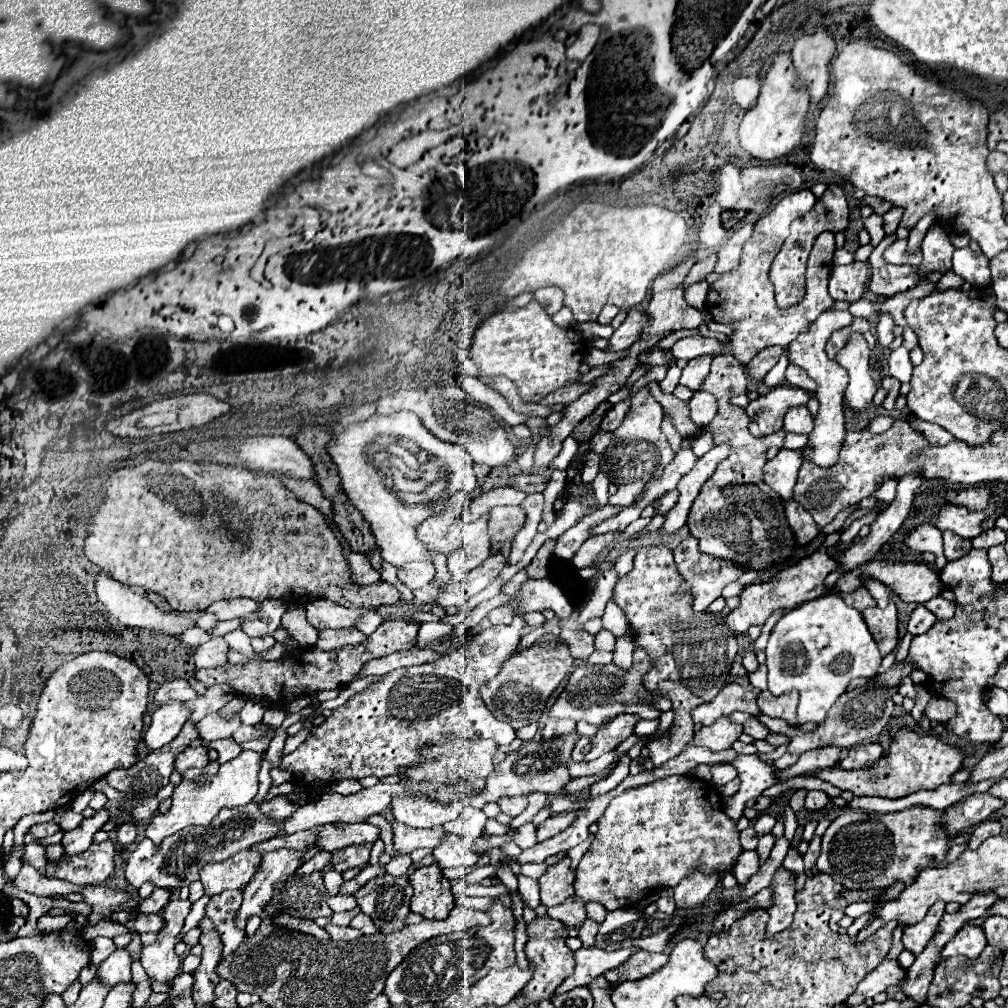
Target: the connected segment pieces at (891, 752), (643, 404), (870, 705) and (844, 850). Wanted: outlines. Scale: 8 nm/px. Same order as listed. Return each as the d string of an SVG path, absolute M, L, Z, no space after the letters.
M910 726L900 728L890 748L884 756L862 770L844 770L840 766L816 770L810 776L816 776L840 790L850 790L854 796L882 796L882 798L904 798L918 790L934 790L940 784L952 784L952 774L962 768L964 752L954 744L940 740L938 734L932 730L914 730Z
M648 386L640 388L632 396L630 412L626 414L622 424L612 432L616 440L602 452L602 458L600 458L600 472L606 472L610 478L610 484L614 486L614 492L608 498L610 504L630 506L634 502L634 496L640 494L640 490L646 486L646 482L656 472L656 468L664 468L672 462L674 452L670 450L668 440L660 432L660 422L662 422L660 404L654 400Z
M896 662L890 672L884 672L884 674L878 674L874 676L868 684L852 690L852 692L846 692L842 694L834 708L830 708L826 720L822 724L818 724L814 730L810 732L804 732L804 730L798 730L798 728L792 728L792 732L788 736L792 736L792 742L788 744L788 750L782 758L778 758L772 766L776 770L784 770L792 764L798 762L800 754L806 752L806 750L814 750L814 748L822 748L822 746L840 746L840 748L852 748L856 746L858 742L866 740L866 738L872 738L872 736L878 736L884 726L888 724L890 716L892 716L892 710L894 710L894 702L892 702L892 696L898 692L896 686L900 682L902 676L910 676L912 674L912 666L906 666L906 664L900 664Z
M912 806L890 814L848 810L824 832L822 850L816 860L818 870L854 890L888 888L898 880L910 886L918 868L934 868L944 862L948 854L950 836L938 824L942 814L944 812L924 806Z

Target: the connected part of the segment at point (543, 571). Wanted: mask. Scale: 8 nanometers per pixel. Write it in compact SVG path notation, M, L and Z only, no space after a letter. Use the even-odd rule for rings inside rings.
M549 539L540 547L536 556L527 566L527 573L530 578L540 579L548 575L548 564L555 543L555 539Z

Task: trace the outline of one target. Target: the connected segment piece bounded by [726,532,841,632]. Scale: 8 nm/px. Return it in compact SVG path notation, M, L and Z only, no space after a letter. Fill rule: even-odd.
M835 532L827 535L825 542L820 548L816 550L812 556L802 558L798 564L780 570L778 574L774 574L770 580L760 582L760 584L750 584L746 586L746 590L740 594L740 608L732 610L730 616L726 616L726 624L732 632L746 632L750 626L762 626L766 622L766 618L776 612L778 608L794 608L802 602L814 600L818 596L826 594L826 586L824 580L830 572L834 572L838 568L838 562L834 558L828 556L827 548L829 543L838 543L840 541L841 533Z

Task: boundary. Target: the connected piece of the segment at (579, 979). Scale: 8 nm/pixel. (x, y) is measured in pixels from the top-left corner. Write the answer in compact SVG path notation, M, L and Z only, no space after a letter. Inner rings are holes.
M596 946L576 950L574 952L574 960L576 960L574 974L562 982L562 986L556 990L556 994L568 992L568 990L578 988L578 986L588 986L594 978L598 978L604 972L616 968L618 964L622 964L634 952L636 952L636 948L624 948L624 950L616 950L616 952L606 952L606 950L600 950Z

